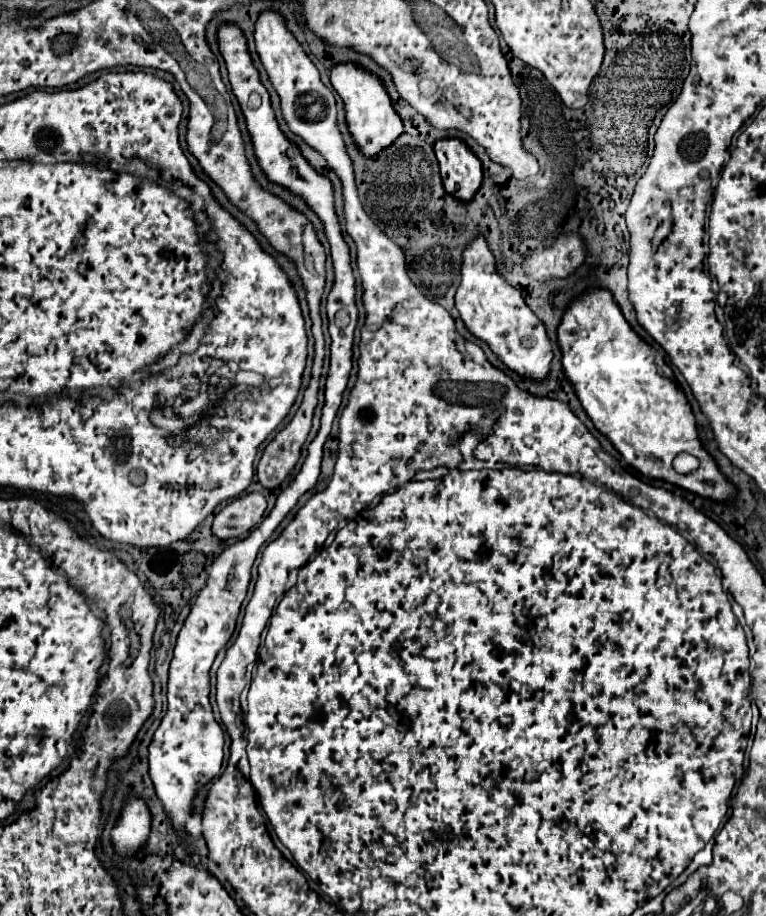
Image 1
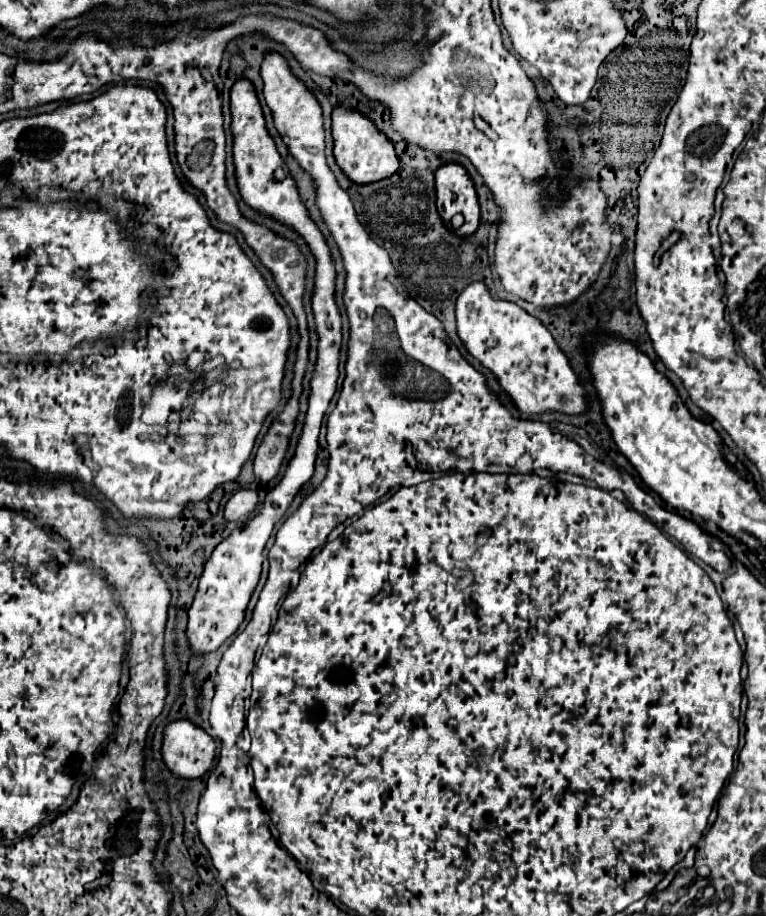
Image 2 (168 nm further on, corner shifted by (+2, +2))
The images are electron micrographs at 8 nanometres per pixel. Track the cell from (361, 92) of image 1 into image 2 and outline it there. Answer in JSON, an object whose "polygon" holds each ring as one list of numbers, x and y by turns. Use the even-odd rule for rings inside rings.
{"polygon":[[338,104,332,112,332,136,334,136,334,156,340,168,352,182,376,182,394,174,400,166,394,144,376,128,376,124,354,108]]}

